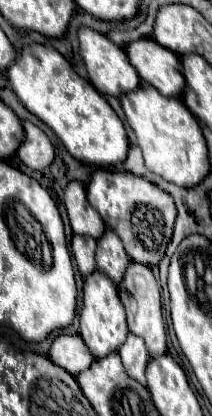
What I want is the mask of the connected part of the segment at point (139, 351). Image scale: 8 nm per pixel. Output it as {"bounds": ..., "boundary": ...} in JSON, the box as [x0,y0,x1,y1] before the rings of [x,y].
{"bounds":[118,333,150,385],"boundary":[[[128,333],[124,345],[118,349],[120,357],[122,357],[122,363],[126,367],[126,373],[136,379],[138,383],[146,385],[146,377],[144,377],[144,371],[146,371],[146,365],[150,361],[150,353],[144,345],[144,339]]]}

